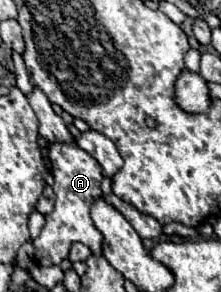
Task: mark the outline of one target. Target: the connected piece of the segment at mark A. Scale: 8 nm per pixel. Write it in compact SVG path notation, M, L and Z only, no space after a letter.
M51 144L49 146L49 160L53 166L53 176L55 176L55 208L51 214L45 218L45 226L41 234L33 240L35 244L35 256L39 256L39 264L51 266L51 264L61 264L69 256L69 248L75 242L81 242L89 246L93 256L103 256L103 236L97 230L97 226L91 220L91 204L103 196L101 192L101 164L93 156L89 156L85 150L81 150L75 144Z

